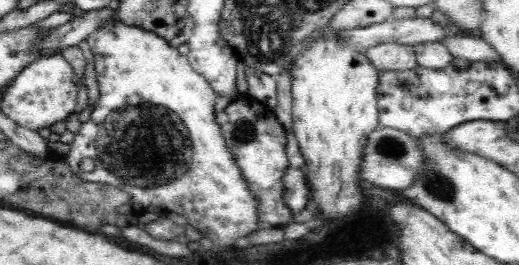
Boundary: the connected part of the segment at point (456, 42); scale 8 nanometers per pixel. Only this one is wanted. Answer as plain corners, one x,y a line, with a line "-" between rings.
455,35
441,37
439,41
454,58
464,58
467,61
498,62
501,64
499,54
491,48
483,38
478,35

